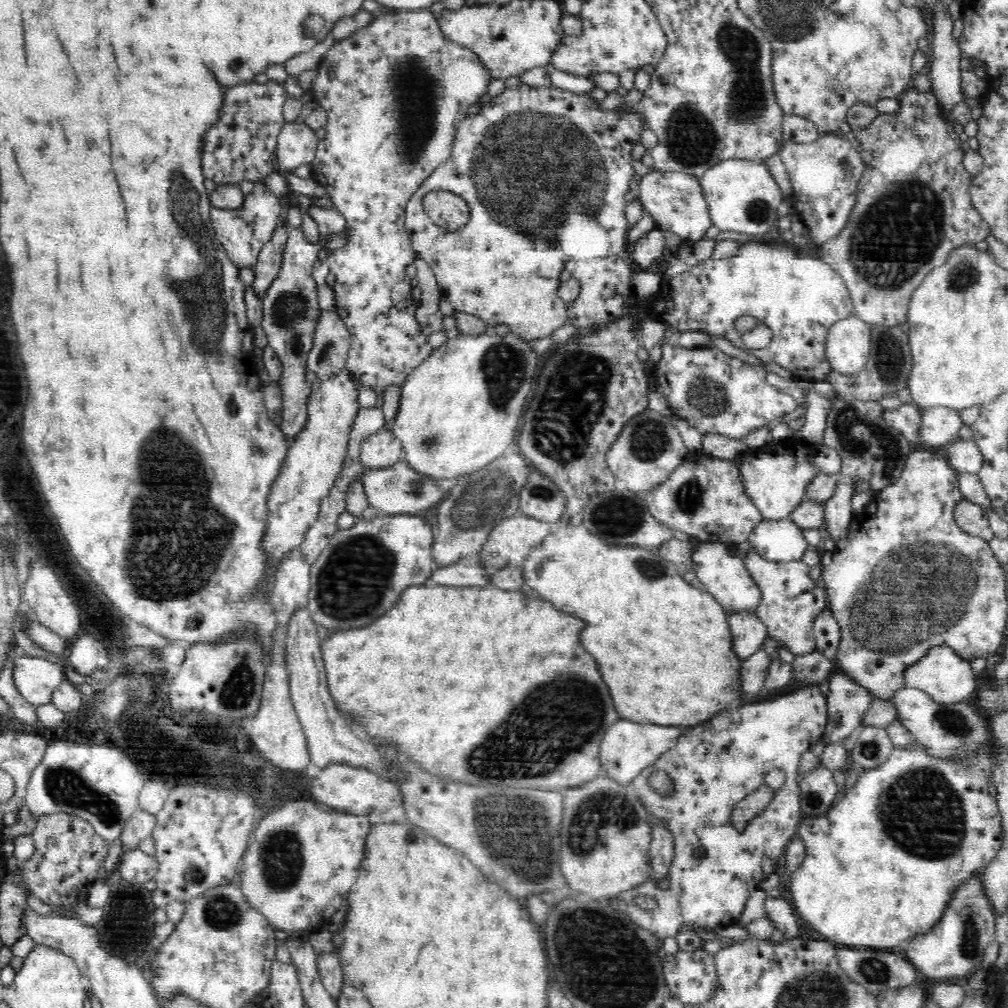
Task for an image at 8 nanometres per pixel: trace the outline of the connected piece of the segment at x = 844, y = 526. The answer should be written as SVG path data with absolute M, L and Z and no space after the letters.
M842 478L836 484L832 496L822 505L824 507L824 515L826 528L830 536L836 543L844 539L849 532L851 520L853 519L853 485L850 480Z

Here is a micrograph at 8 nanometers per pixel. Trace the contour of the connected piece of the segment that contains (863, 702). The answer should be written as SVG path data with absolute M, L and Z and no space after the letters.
M837 668L830 674L824 693L827 698L827 725L822 745L841 743L863 726L863 716L875 696Z

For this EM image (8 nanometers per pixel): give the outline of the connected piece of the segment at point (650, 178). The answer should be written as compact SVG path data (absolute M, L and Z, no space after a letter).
M653 169L642 176L639 182L639 199L645 206L645 210L653 216L657 228L673 232L684 242L692 243L706 238L706 231L713 222L698 178L685 173L666 173Z

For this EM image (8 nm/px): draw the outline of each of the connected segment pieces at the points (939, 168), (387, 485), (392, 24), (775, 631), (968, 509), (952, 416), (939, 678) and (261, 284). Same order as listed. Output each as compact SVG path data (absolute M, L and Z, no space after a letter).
M931 90L921 91L902 91L900 96L896 98L900 103L900 112L896 114L882 114L872 116L872 120L868 120L868 124L864 124L864 128L852 128L847 133L847 140L854 145L856 152L861 154L866 170L864 176L860 178L860 184L857 187L857 199L853 206L852 212L845 227L839 232L835 239L828 239L821 246L820 260L828 262L828 264L838 272L842 280L846 283L849 295L853 302L854 314L862 321L869 325L887 325L899 326L907 321L909 302L915 288L920 286L923 278L936 266L940 266L946 262L948 254L962 245L974 246L978 242L984 242L988 235L991 234L988 223L985 222L981 214L971 201L969 190L973 176L966 171L963 165L963 156L965 151L960 147L960 137L954 131L953 121L948 117L947 110L941 107L940 101Z
M404 460L388 468L368 471L362 483L369 505L376 508L380 516L418 515L418 512L433 507L445 496L445 491L436 483L436 480L420 475L420 472L414 471Z
M400 10L399 13L384 14L376 16L373 23L367 27L362 27L352 32L352 36L338 42L322 60L318 78L312 81L310 92L314 100L326 113L328 122L326 126L326 139L319 142L316 156L311 162L312 175L316 182L320 183L326 191L326 203L336 209L345 218L346 224L346 243L340 248L329 254L325 262L329 265L329 272L335 276L335 286L333 287L335 298L335 312L344 321L349 333L351 334L346 368L351 372L352 378L360 386L379 389L382 394L392 387L401 390L408 375L424 359L427 359L434 350L429 344L429 335L422 334L420 325L416 321L416 310L418 301L412 296L412 289L415 283L406 275L406 266L410 266L416 259L417 254L413 251L412 241L409 232L405 228L405 208L411 196L420 188L437 168L446 163L451 158L451 150L455 137L456 127L460 121L468 118L468 108L476 103L480 103L482 95L487 92L492 80L489 71L484 67L480 58L468 48L463 48L456 42L448 41L444 37L442 29L439 27L436 13L427 10Z
M754 550L742 559L744 566L762 592L757 617L766 625L767 636L796 655L814 653L814 620L828 606L827 595L820 583L812 581L810 569L802 561L768 561Z
M962 499L955 506L955 522L972 537L984 539L988 544L995 538L989 525L989 509Z
M946 407L921 409L921 422L918 428L920 447L946 446L958 439L963 423L958 411Z
M936 645L935 647L928 652L924 660L920 660L918 664L905 670L903 674L905 686L928 693L932 700L940 704L968 703L976 690L976 672L972 670L968 661L957 656L948 645Z
M279 224L272 235L272 238L264 244L255 269L255 280L252 290L256 293L256 297L261 300L272 284L276 280L277 274L281 269L283 261L284 247L287 242L287 227Z

